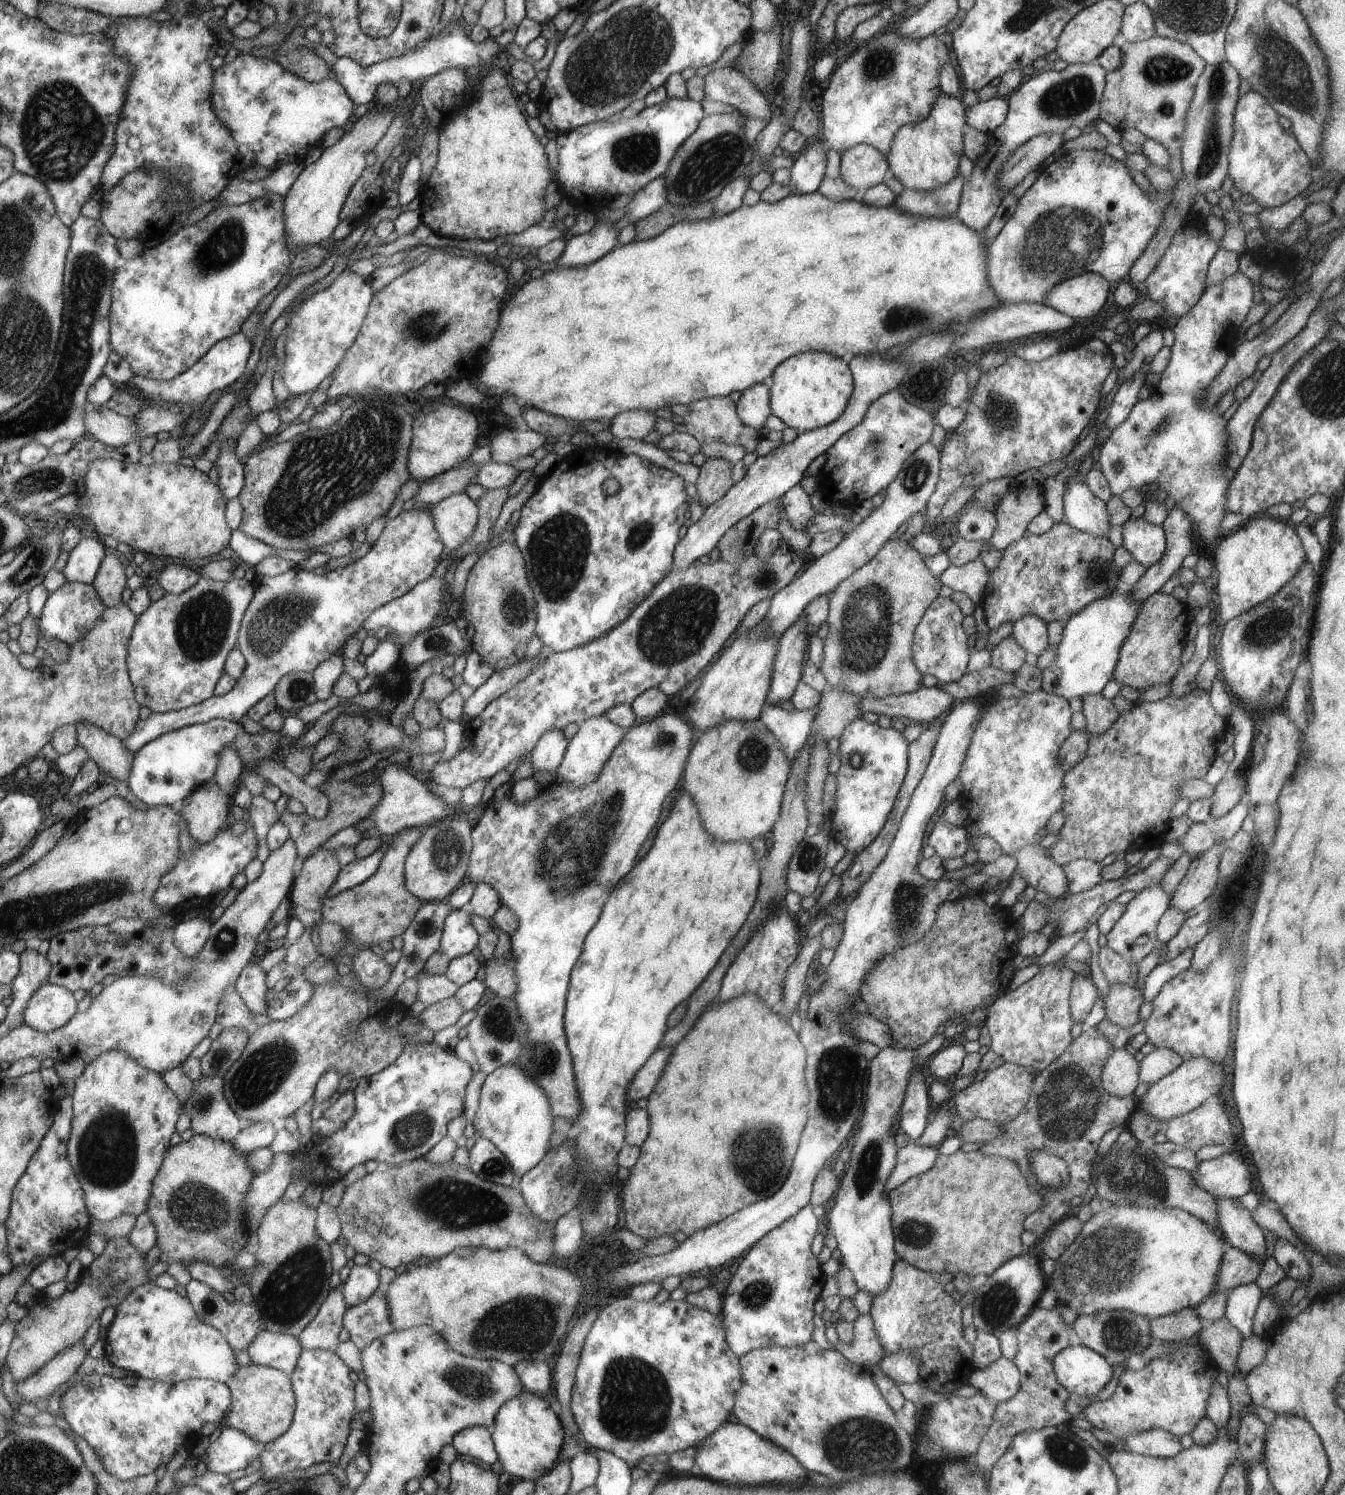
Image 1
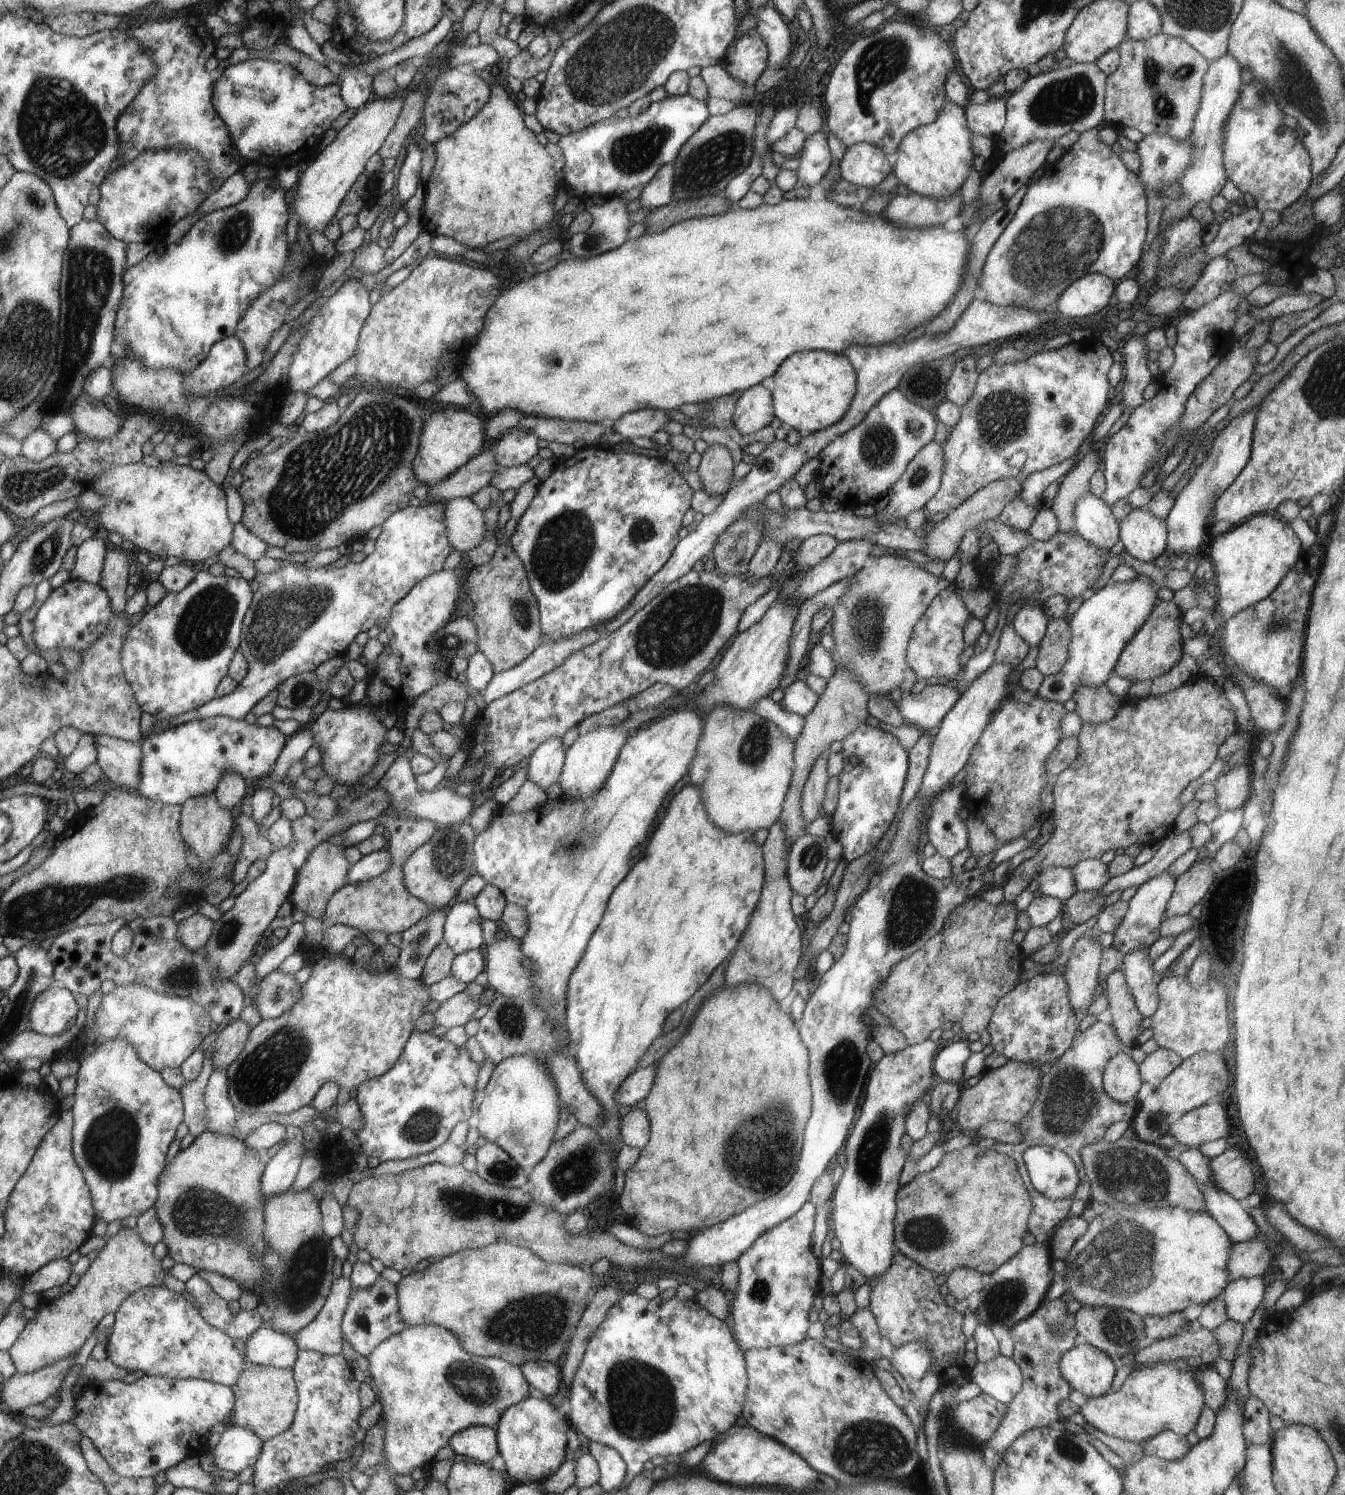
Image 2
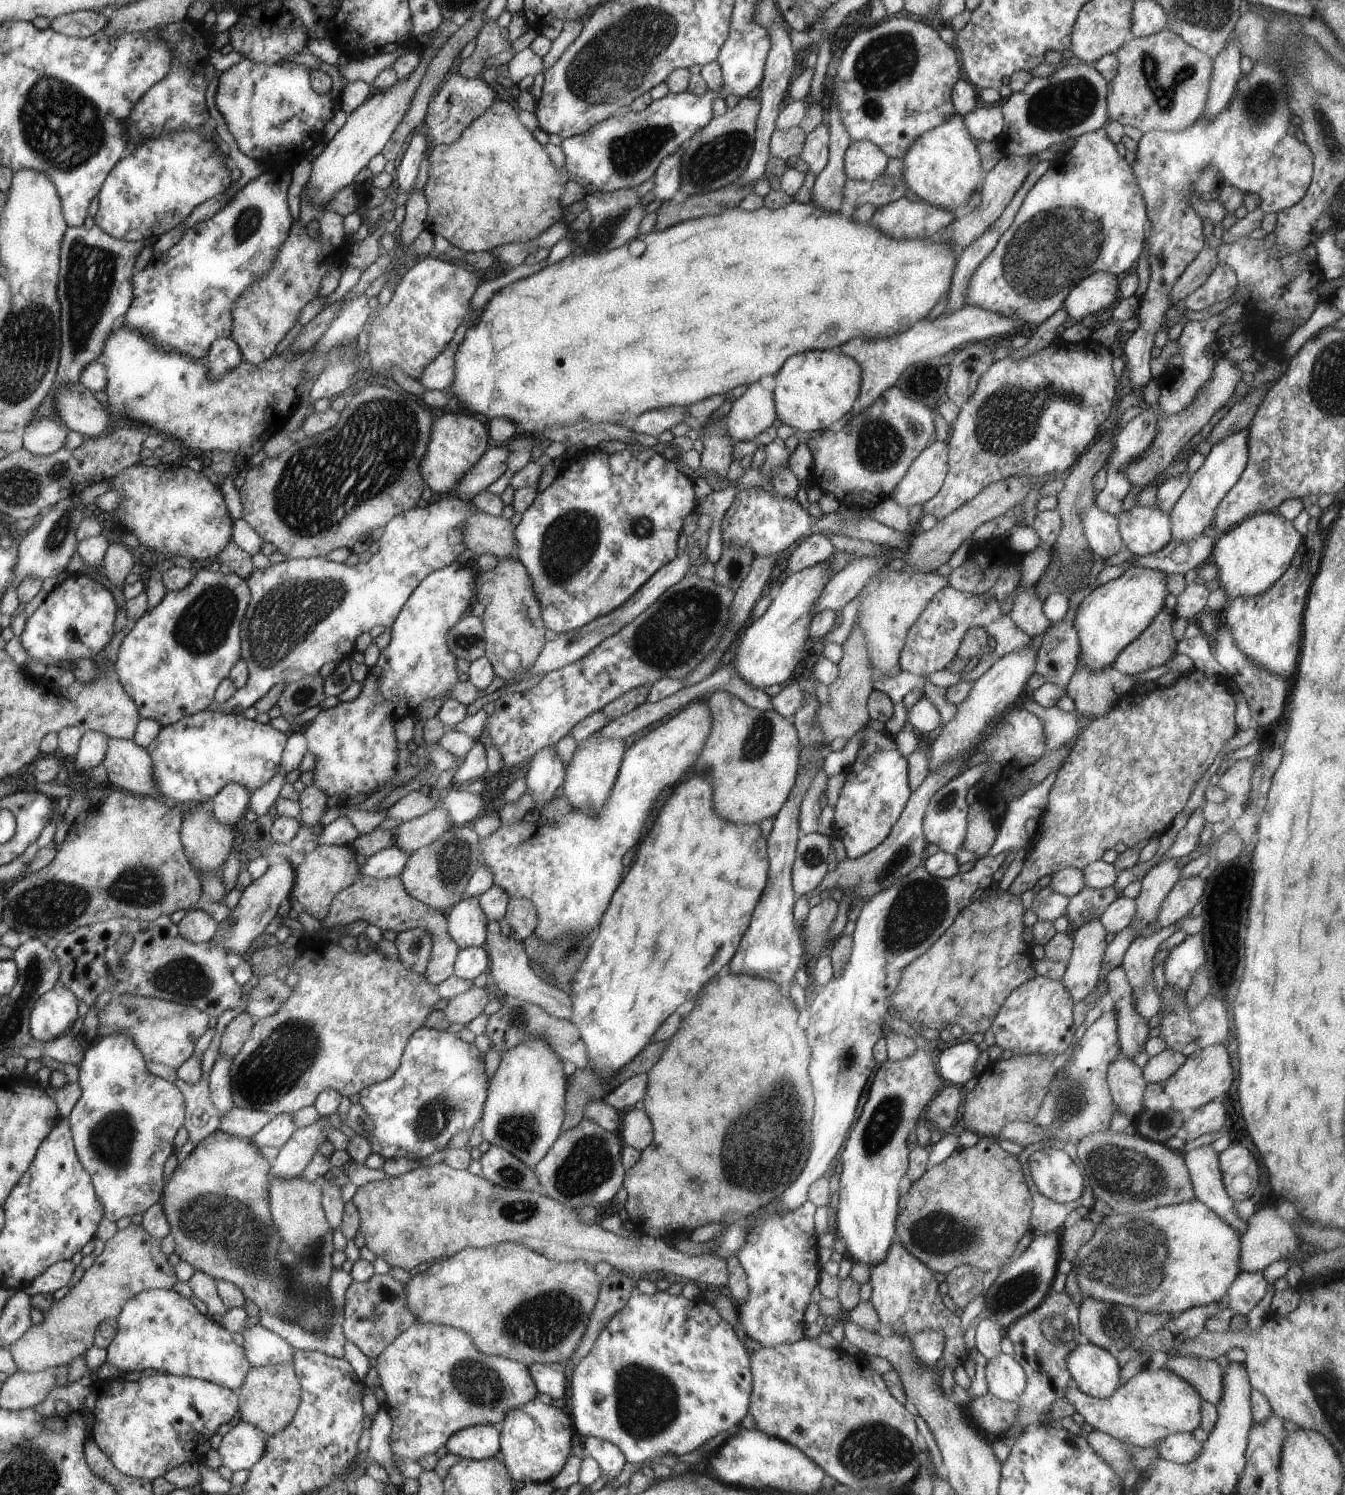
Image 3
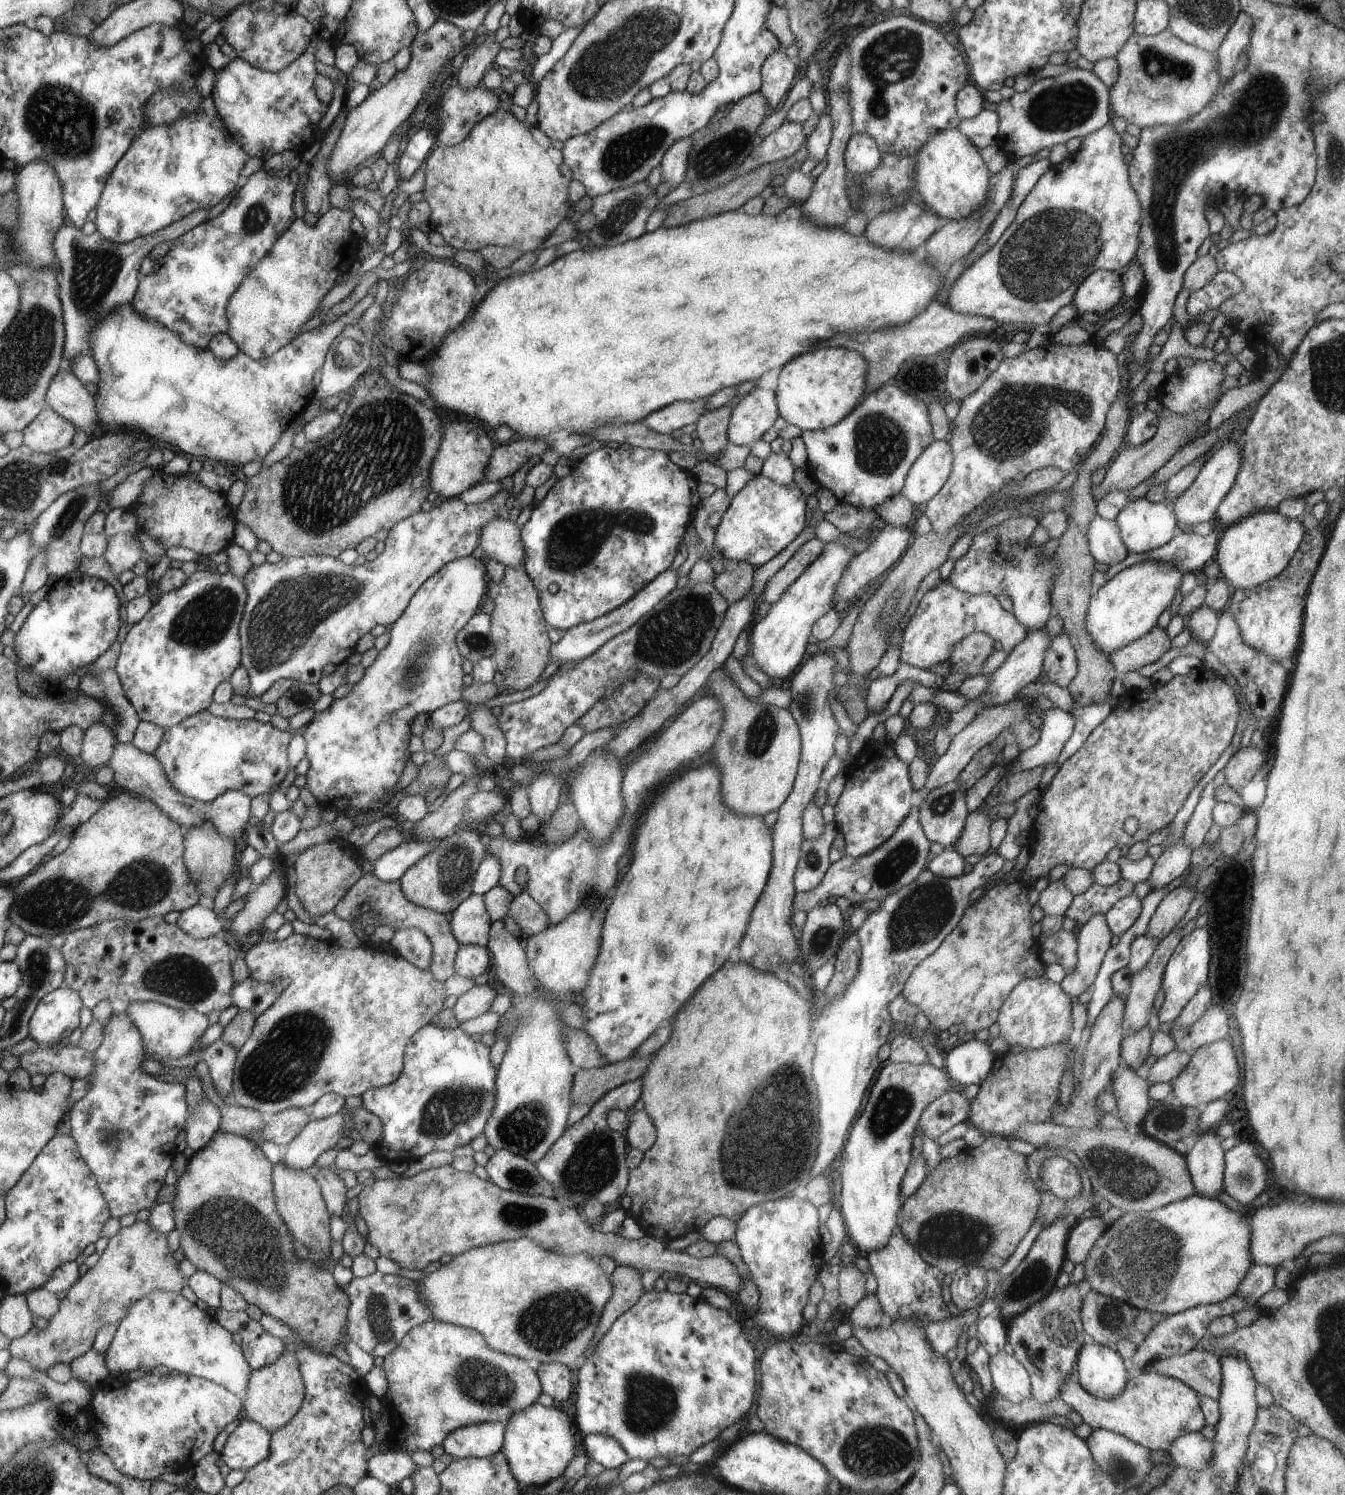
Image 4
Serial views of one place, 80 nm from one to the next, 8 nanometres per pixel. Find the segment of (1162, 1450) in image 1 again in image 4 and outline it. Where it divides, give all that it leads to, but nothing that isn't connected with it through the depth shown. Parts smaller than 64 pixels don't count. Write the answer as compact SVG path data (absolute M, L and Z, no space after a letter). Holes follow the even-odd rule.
M1200 1431L1191 1432L1177 1438L1167 1452L1178 1467L1201 1471L1211 1465L1214 1445Z

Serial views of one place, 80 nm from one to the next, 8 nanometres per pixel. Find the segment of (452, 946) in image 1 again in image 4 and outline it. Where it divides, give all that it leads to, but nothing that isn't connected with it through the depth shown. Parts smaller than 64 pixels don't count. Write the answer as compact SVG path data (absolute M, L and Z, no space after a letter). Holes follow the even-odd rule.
M472 893L458 909L450 914L451 929L460 945L490 944L491 915L483 895Z

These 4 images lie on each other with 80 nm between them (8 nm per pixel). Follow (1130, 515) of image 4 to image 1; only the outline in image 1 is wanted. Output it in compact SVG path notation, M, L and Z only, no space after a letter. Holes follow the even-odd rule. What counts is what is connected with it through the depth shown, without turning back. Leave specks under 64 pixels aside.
M1130 517L1122 525L1122 538L1131 558L1146 569L1162 558L1166 548L1164 527L1142 517Z

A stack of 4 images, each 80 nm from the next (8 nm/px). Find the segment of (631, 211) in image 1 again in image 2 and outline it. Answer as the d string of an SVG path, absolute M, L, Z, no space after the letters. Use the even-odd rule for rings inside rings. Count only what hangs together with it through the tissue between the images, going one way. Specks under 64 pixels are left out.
M673 162L662 166L651 181L643 186L642 194L639 197L641 208L655 209L674 200L674 177Z

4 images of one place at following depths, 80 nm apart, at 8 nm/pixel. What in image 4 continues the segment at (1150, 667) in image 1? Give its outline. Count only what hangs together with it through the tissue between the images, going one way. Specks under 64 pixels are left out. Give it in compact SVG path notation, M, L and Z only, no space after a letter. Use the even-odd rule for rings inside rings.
M1156 626L1142 638L1129 642L1126 646L1120 647L1120 650L1112 651L1109 659L1116 672L1126 674L1156 662L1170 649L1171 639L1166 630Z

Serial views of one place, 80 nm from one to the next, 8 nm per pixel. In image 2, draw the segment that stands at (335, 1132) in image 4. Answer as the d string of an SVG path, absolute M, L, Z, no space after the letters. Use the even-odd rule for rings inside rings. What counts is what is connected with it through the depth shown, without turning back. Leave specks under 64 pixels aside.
M289 1126L284 1145L268 1160L267 1168L261 1179L261 1189L265 1202L269 1196L291 1188L302 1158L306 1154L306 1136L302 1129Z

